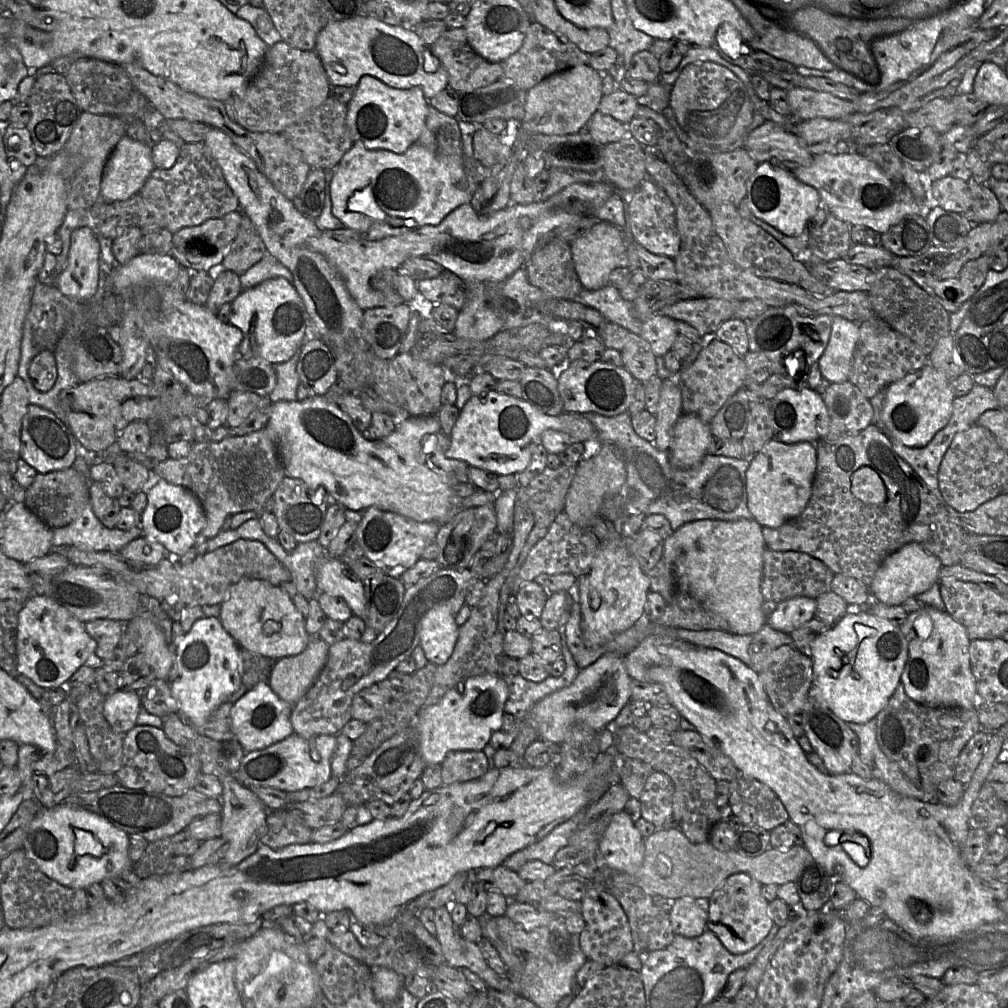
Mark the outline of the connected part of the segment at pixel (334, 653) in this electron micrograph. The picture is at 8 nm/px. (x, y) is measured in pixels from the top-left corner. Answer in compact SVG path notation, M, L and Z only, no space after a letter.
M468 568L440 569L406 588L398 613L372 642L364 643L346 637L330 645L327 661L318 678L293 707L290 721L294 733L304 738L319 734L336 736L340 733L352 718L351 705L355 694L384 680L420 645L422 623L426 614L434 607L448 606L456 615L465 605L469 588L477 580L483 580L481 575Z

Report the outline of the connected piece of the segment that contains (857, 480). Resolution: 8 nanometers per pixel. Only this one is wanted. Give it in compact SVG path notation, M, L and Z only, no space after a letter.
M862 466L853 473L851 489L856 498L869 505L882 505L887 499L882 478L869 466Z

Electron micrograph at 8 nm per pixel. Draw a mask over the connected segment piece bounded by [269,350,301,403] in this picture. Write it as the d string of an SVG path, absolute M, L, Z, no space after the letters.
M300 350L288 361L274 365L277 383L269 394L272 403L297 400L297 388L301 383L297 374L299 356Z

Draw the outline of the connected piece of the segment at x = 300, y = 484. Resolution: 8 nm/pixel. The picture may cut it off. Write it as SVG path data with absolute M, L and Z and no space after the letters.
M285 476L276 488L273 497L273 514L280 529L290 533L298 543L316 541L318 539L328 506L328 496L326 496L324 487L313 489L300 479Z

